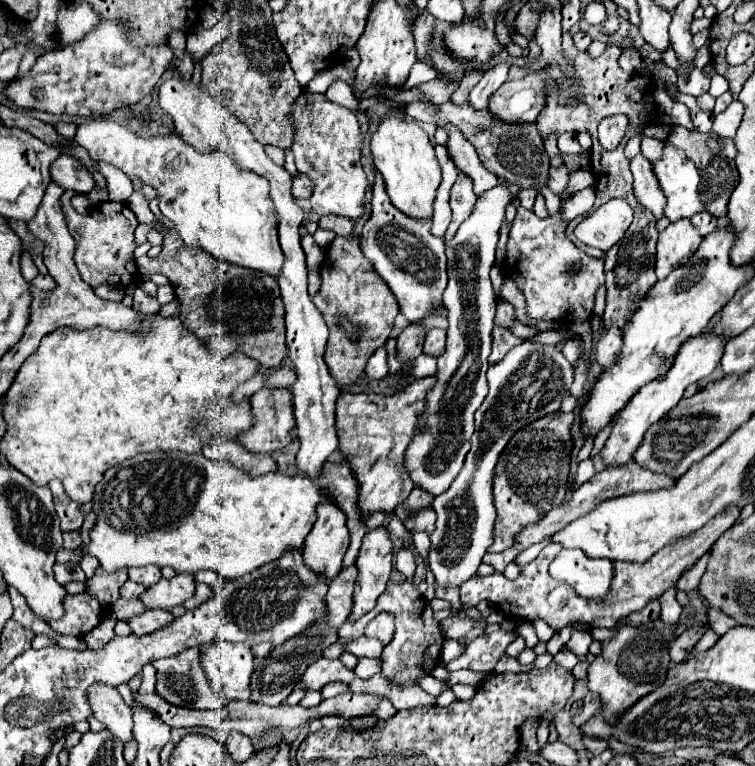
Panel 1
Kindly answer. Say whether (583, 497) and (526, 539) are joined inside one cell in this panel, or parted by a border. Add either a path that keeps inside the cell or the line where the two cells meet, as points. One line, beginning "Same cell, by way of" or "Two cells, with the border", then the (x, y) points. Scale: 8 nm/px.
Same cell, by way of (577, 499)

